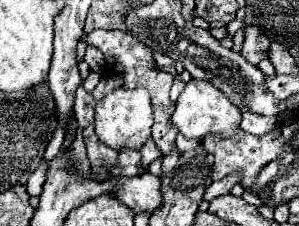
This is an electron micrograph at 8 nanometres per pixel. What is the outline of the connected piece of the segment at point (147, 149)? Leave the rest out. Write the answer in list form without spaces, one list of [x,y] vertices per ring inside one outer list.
[[[149,139],[147,145],[143,145],[143,149],[141,149],[141,165],[143,165],[143,169],[149,169],[149,165],[153,161],[161,159],[161,157],[163,157],[163,153],[157,149],[157,145],[153,143],[153,139]]]

